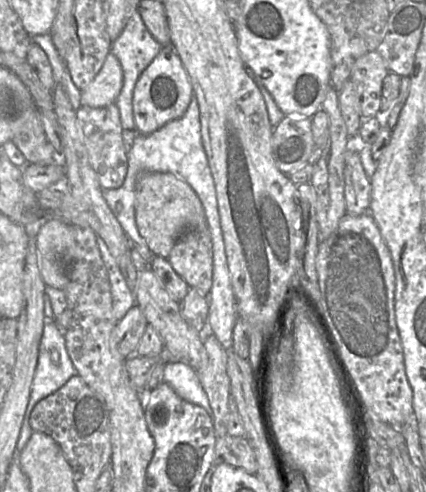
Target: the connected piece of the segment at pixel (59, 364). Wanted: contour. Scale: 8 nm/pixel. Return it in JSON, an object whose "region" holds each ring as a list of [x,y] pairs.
{"region":[[[46,295],[44,298],[44,306],[46,308],[46,323],[44,325],[42,338],[39,344],[37,367],[33,376],[30,397],[16,445],[17,451],[23,450],[33,433],[29,423],[29,417],[35,405],[43,398],[49,396],[61,388],[72,376],[77,375],[76,369],[68,355],[65,346],[65,338],[58,329],[57,324],[54,322],[51,303]]]}

